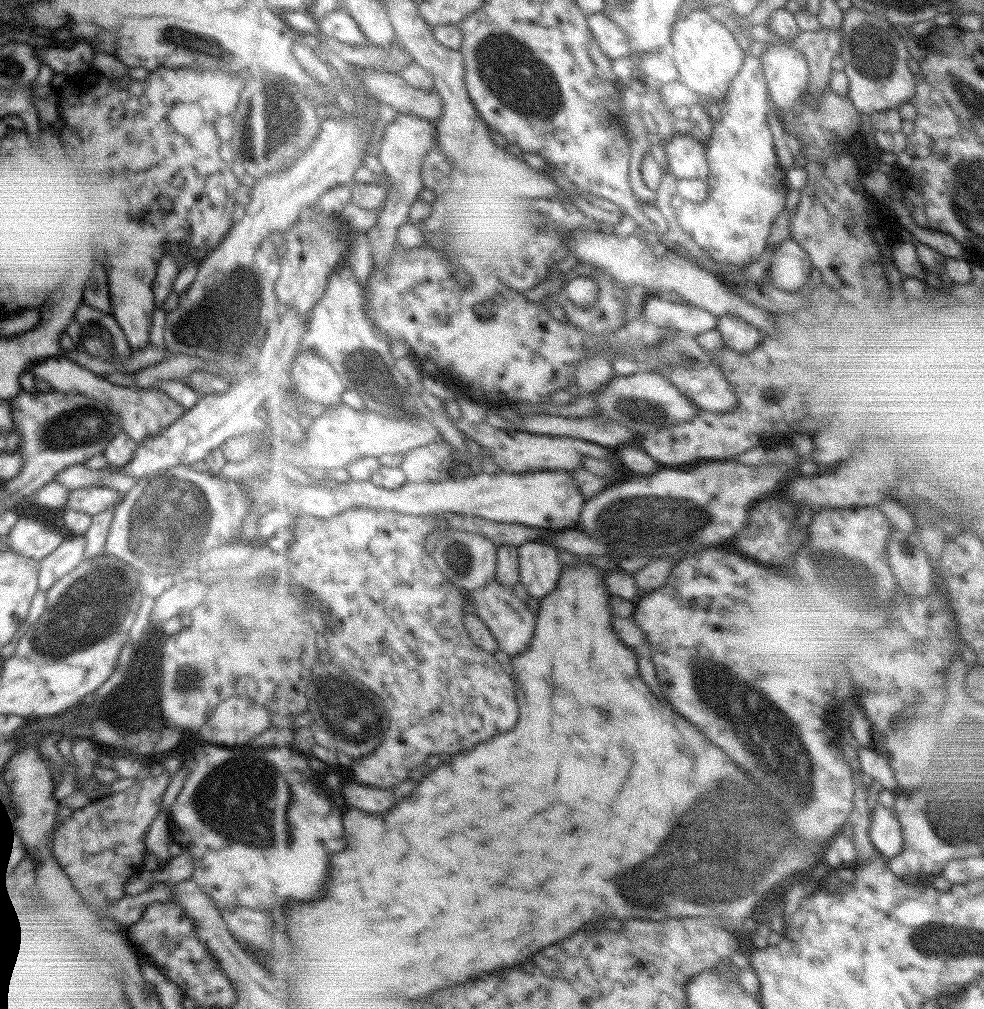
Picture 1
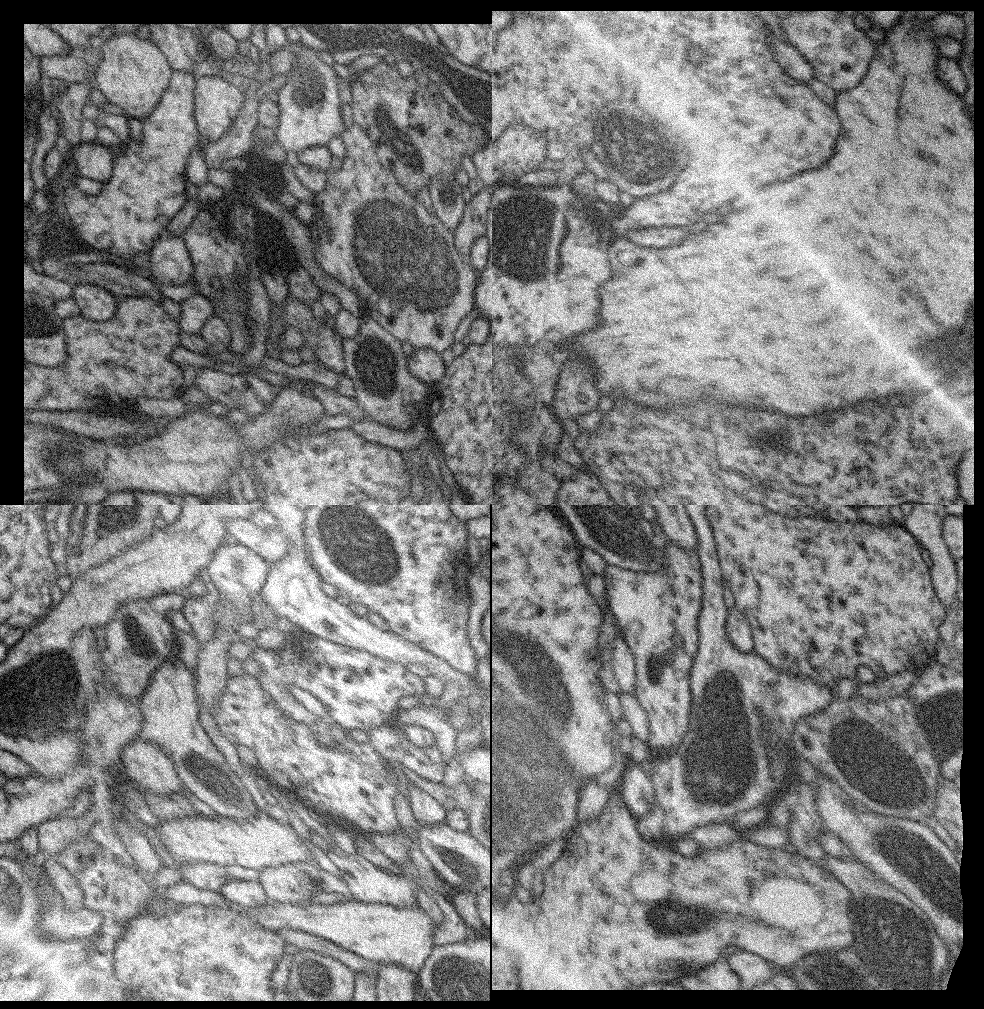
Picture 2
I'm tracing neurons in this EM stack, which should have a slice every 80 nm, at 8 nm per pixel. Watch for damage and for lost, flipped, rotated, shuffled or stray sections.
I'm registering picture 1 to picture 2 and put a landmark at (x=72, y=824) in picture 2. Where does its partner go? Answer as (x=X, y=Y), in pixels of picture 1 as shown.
(x=250, y=436)

